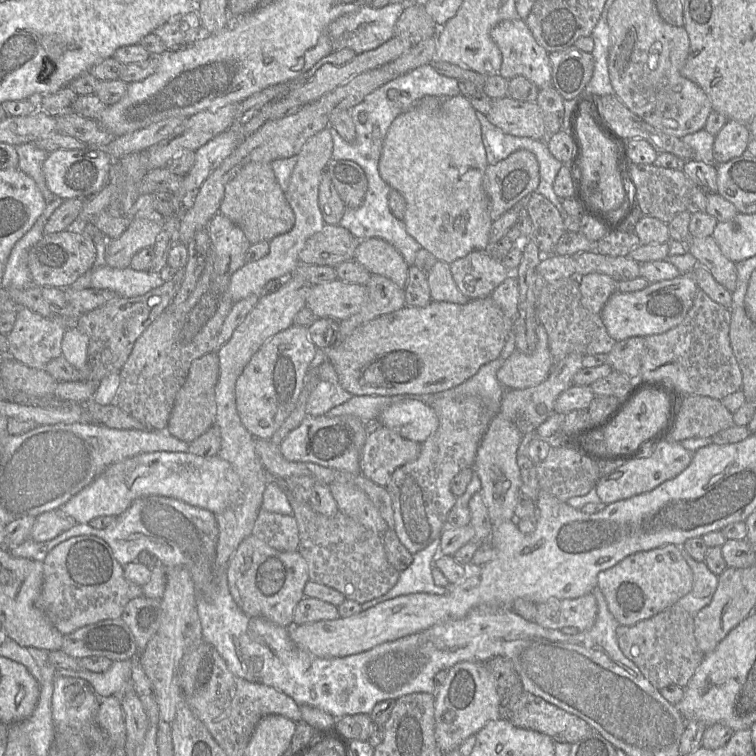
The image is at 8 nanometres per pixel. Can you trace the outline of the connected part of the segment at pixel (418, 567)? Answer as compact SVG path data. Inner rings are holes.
M436 539L425 549L413 554L411 565L400 572L399 579L393 588L386 594L361 604L362 610L367 610L378 603L401 595L414 593L445 594L447 587L437 586L431 575L434 560L438 555L439 539Z

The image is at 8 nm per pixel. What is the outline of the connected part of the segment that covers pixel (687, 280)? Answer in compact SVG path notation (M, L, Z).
M682 273L672 279L649 283L639 291L615 291L606 301L600 317L608 334L616 341L662 334L683 321L693 305L697 287L692 273Z

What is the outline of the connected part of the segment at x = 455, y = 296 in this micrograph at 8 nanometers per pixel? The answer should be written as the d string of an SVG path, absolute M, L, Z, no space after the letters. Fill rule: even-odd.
M437 260L427 272L427 279L432 301L464 304L470 300L456 286L446 262Z

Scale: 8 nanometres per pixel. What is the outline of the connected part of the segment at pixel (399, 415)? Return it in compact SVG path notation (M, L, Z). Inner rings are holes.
M404 399L385 408L378 417L382 427L422 444L438 428L434 410L419 400Z

